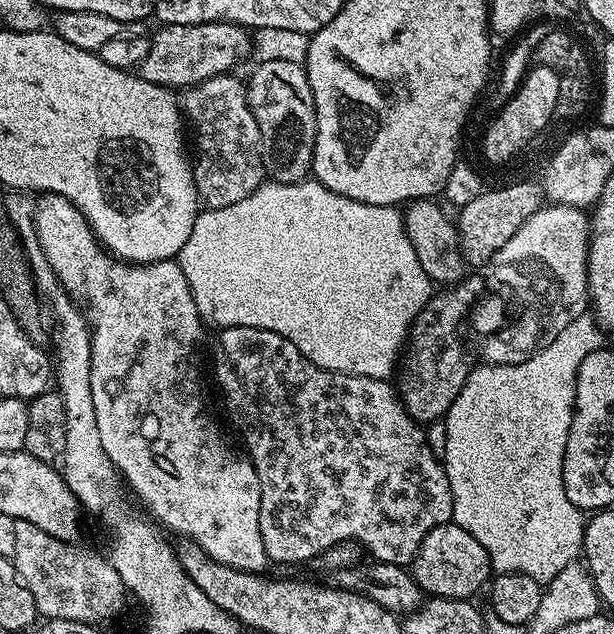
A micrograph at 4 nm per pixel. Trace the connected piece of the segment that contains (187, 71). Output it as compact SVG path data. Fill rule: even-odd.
M199 23L198 25L164 25L157 35L151 36L150 53L146 53L146 61L138 68L140 78L154 85L162 85L169 89L187 89L197 83L213 79L215 75L227 75L233 70L235 63L251 56L254 51L254 39L249 28L239 27L237 23Z

